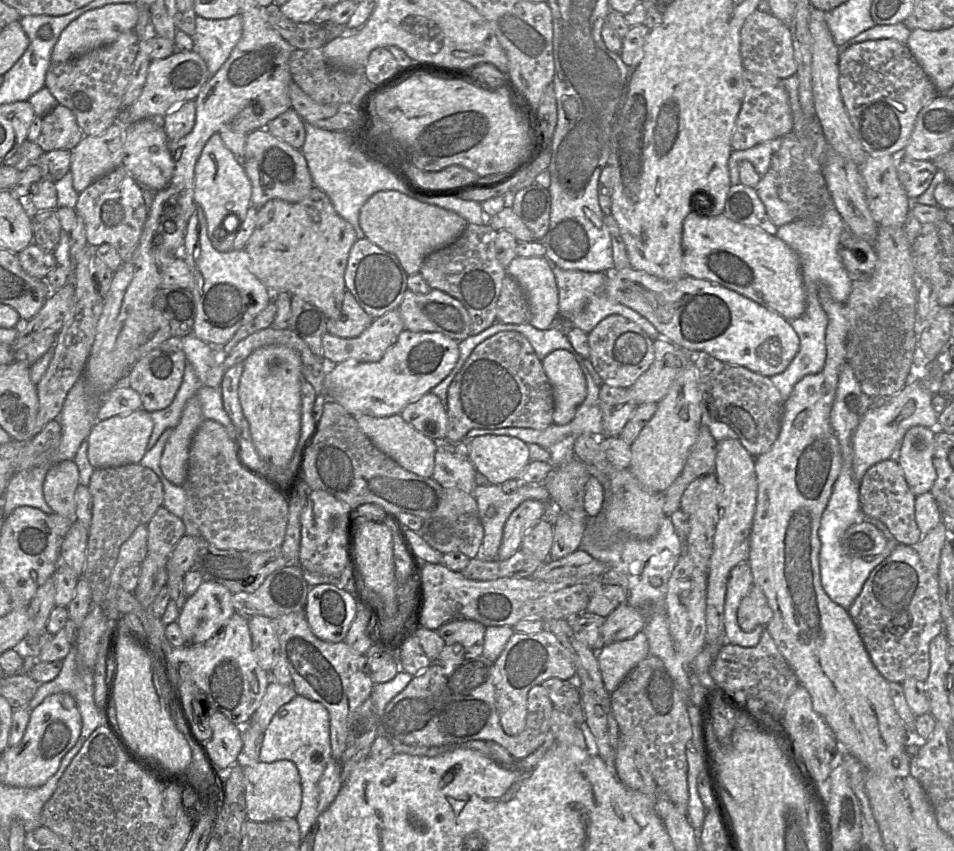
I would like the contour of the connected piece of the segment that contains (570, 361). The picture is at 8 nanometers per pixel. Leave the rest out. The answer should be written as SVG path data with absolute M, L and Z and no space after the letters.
M564 349L549 353L542 366L553 388L553 423L565 425L586 398L586 379L574 355Z

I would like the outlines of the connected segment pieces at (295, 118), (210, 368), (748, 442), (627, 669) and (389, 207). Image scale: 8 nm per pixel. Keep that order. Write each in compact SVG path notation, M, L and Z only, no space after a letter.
M289 108L271 120L266 129L270 134L290 144L295 149L300 150L304 144L306 135L304 121L293 108Z
M193 332L178 338L178 341L179 348L196 373L200 387L219 387L225 373L223 367L225 357L220 358L213 352L209 343L198 339Z
M703 351L694 353L694 362L698 370L701 411L705 406L711 418L729 425L753 457L768 452L780 433L784 405L770 377L720 361Z
M643 631L630 639L605 644L597 658L604 687L610 694L626 676L649 655L649 643Z
M395 190L374 193L361 207L359 225L365 238L394 254L408 276L419 273L425 258L455 242L468 222L454 211L423 203Z

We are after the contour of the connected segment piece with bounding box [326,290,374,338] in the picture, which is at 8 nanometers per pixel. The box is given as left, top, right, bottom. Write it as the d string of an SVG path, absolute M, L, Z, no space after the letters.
M345 291L338 319L328 319L327 333L340 338L354 338L364 332L374 321L359 305L355 297Z

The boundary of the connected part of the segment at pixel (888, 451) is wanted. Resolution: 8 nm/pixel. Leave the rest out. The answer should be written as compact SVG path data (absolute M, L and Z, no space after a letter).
M925 369L918 374L918 378L911 379L897 394L889 398L873 398L873 405L862 416L852 437L852 468L859 483L867 470L876 463L889 458L898 461L900 444L911 427L937 429L937 413L932 405L932 398L936 393Z

